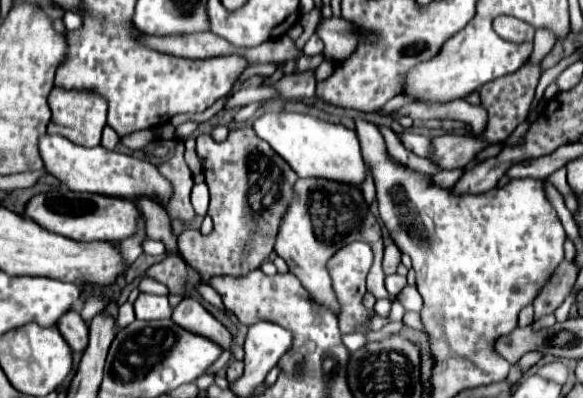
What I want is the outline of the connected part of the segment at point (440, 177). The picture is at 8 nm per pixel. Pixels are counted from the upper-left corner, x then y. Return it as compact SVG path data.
M450 169L450 171L440 171L440 173L436 173L436 179L434 179L434 183L440 183L440 185L444 185L444 187L450 187L450 185L454 185L460 177L464 175L464 169Z

